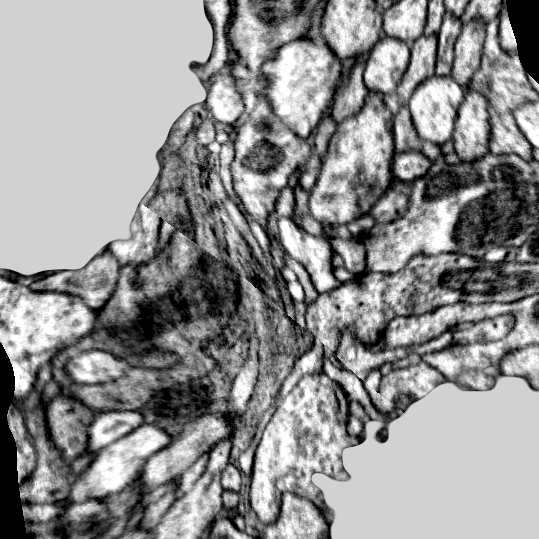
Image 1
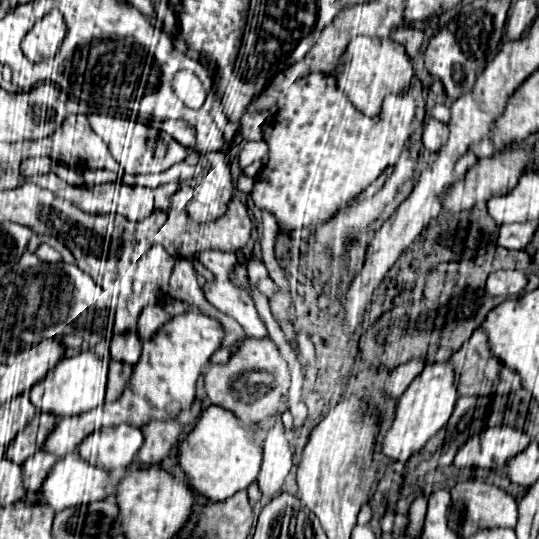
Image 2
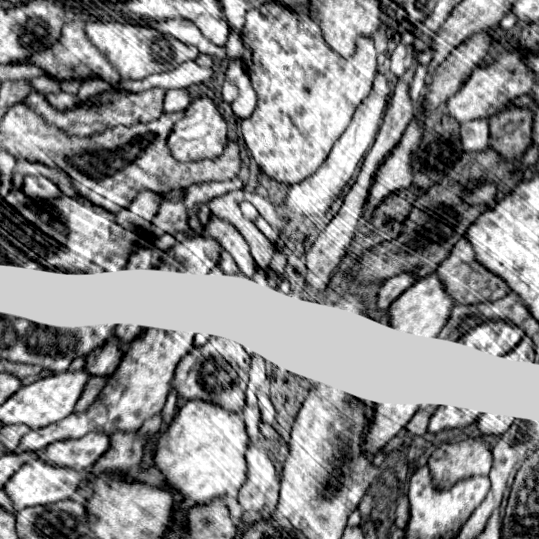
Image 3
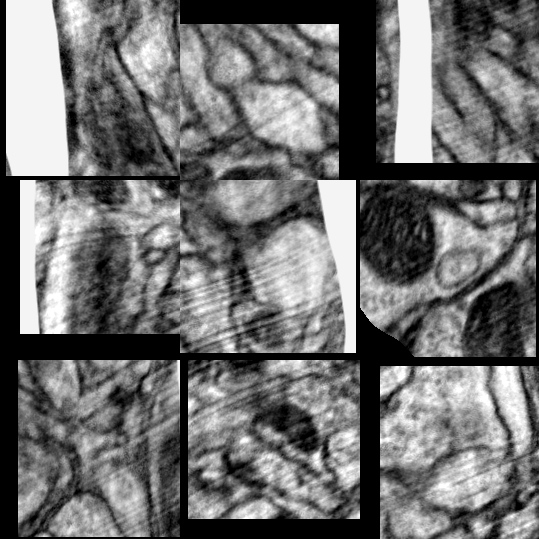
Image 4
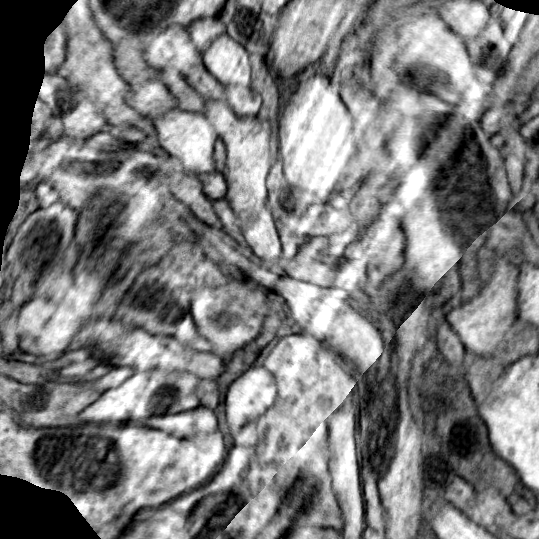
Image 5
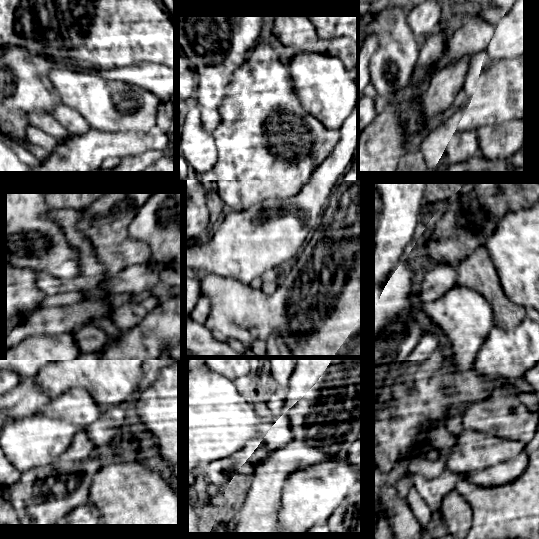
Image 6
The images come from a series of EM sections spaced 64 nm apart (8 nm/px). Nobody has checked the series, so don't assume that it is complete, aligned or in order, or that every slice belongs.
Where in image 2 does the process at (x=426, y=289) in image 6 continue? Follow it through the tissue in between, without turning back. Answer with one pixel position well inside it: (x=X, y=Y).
(x=401, y=378)

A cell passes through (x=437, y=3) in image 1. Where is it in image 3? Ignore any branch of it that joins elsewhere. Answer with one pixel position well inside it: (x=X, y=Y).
(x=8, y=464)

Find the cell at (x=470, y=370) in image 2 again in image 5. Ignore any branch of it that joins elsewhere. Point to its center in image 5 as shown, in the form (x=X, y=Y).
(x=520, y=340)

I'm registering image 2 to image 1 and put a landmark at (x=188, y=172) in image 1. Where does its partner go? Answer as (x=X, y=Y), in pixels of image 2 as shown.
(x=332, y=388)

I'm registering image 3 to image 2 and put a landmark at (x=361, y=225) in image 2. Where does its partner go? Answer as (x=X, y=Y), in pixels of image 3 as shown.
(x=338, y=172)

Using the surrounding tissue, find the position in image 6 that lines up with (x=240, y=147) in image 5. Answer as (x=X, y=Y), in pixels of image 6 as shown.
(x=85, y=362)

